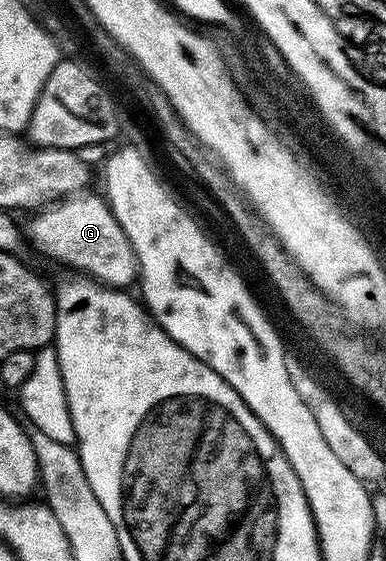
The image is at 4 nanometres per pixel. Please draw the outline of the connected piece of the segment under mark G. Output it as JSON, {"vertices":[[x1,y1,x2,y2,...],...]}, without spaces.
{"vertices":[[89,194,66,198,42,210,38,214,42,215,33,223,33,239,43,254,73,267,69,269,74,272,84,273,111,287,128,288,128,283,136,284,139,279,137,254,108,202,100,194]]}

